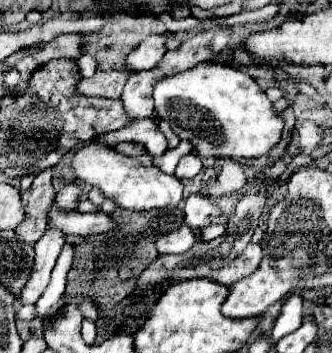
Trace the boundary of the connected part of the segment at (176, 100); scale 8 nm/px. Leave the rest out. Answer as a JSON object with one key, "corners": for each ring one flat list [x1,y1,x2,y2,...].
{"corners":[[205,61,199,63,187,71,161,77,157,79,153,91,153,101,155,101,155,115,163,121,169,121,171,129,179,139,189,139,195,145,197,155,201,157,259,157,265,155,271,147,277,145,281,131,283,131,283,121,281,117,273,111,273,103,267,99,263,89,257,85,255,79,251,79,245,71,235,69,225,63,215,63,215,61]]}

